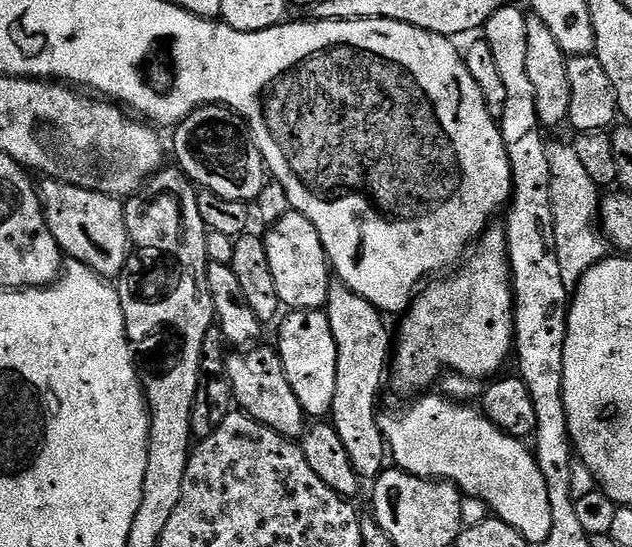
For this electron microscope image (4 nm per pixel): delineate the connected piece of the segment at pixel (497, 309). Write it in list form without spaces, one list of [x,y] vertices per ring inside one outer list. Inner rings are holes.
[[[496,225],[488,226],[487,230],[479,236],[477,242],[474,244],[473,250],[466,256],[466,258],[462,260],[461,266],[458,268],[458,270],[456,270],[454,273],[444,274],[442,277],[428,282],[426,286],[424,286],[422,290],[416,294],[415,298],[412,299],[411,306],[408,307],[406,311],[402,312],[400,319],[403,320],[401,320],[399,323],[399,335],[397,331],[397,334],[393,339],[393,358],[389,363],[389,367],[393,372],[393,375],[395,371],[395,383],[400,387],[401,390],[419,391],[415,393],[426,392],[428,388],[430,388],[427,386],[429,386],[430,383],[442,373],[442,371],[456,371],[457,374],[464,375],[464,377],[467,379],[484,378],[483,380],[486,380],[488,377],[498,376],[500,372],[502,372],[499,370],[501,370],[502,367],[506,365],[507,358],[512,358],[513,348],[515,346],[515,297],[511,293],[511,266],[507,260],[507,232],[502,226],[495,226]]]

